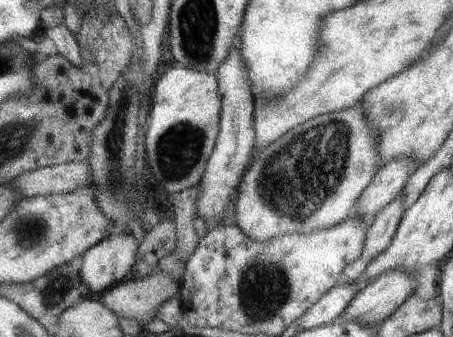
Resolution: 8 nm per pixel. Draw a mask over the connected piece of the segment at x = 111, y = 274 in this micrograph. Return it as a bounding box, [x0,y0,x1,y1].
[80,234,138,294]

